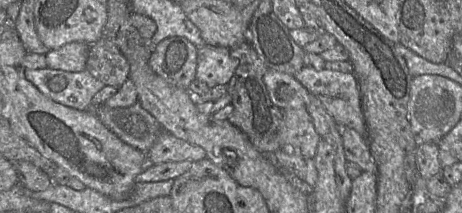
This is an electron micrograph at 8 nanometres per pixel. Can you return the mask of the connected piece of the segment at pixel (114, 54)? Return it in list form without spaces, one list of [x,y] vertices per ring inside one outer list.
[[[100,38],[89,48],[86,70],[105,85],[119,88],[129,77],[129,63],[109,40]]]

